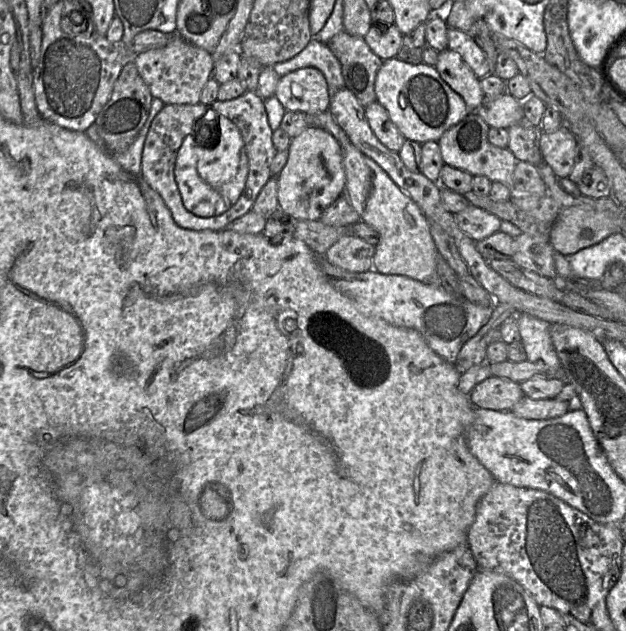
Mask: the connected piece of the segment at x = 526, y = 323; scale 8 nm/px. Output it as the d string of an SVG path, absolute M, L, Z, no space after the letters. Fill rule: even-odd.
M525 313L517 314L515 319L521 336L521 343L526 353L526 361L532 363L543 362L553 369L560 369L560 361L551 340L550 332L552 325L547 321Z

